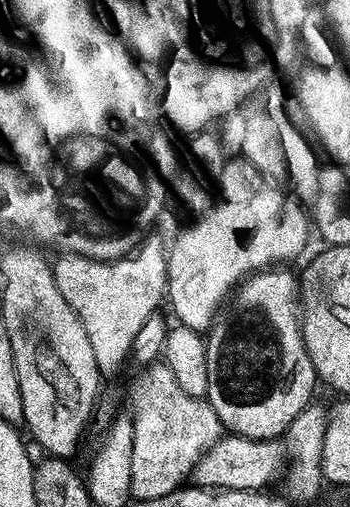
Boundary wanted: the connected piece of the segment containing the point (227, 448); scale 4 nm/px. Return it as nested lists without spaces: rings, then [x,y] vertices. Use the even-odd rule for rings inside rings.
[[[233,433],[223,434],[221,439],[217,439],[214,444],[211,445],[209,449],[202,454],[200,457],[200,461],[196,461],[196,465],[194,466],[194,470],[192,472],[192,479],[197,486],[200,487],[208,487],[211,489],[225,489],[227,491],[262,491],[268,483],[272,482],[274,479],[274,474],[279,474],[280,468],[284,463],[284,447],[281,442],[275,441],[273,439],[245,439],[242,435],[236,435]]]

